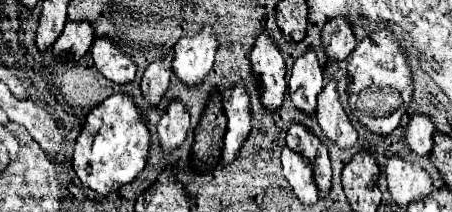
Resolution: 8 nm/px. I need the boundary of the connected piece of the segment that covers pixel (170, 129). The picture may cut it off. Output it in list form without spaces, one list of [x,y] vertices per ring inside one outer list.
[[[172,99],[166,113],[158,123],[158,135],[164,151],[172,151],[180,147],[186,139],[186,131],[190,127],[190,111],[180,99]]]

